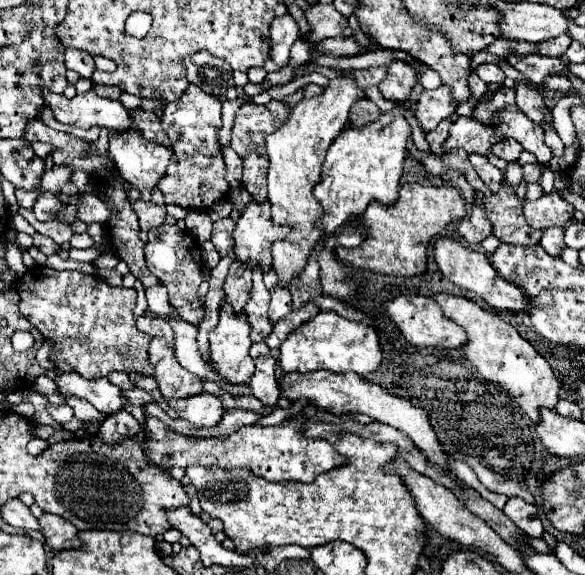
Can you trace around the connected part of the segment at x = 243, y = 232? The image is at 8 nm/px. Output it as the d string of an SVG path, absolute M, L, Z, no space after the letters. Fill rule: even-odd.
M252 198L236 222L236 258L246 262L250 268L260 266L264 272L268 272L272 268L272 242L282 240L288 232L288 226L274 226L268 210L268 200L254 202Z

